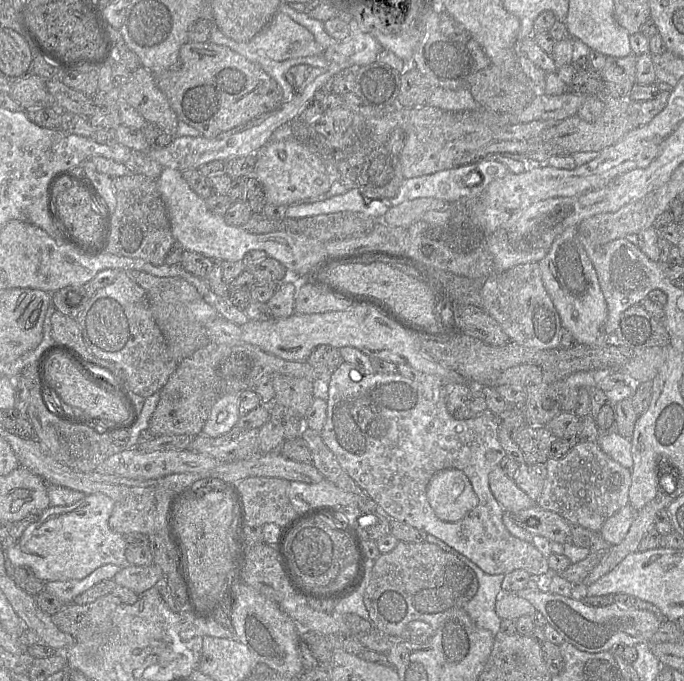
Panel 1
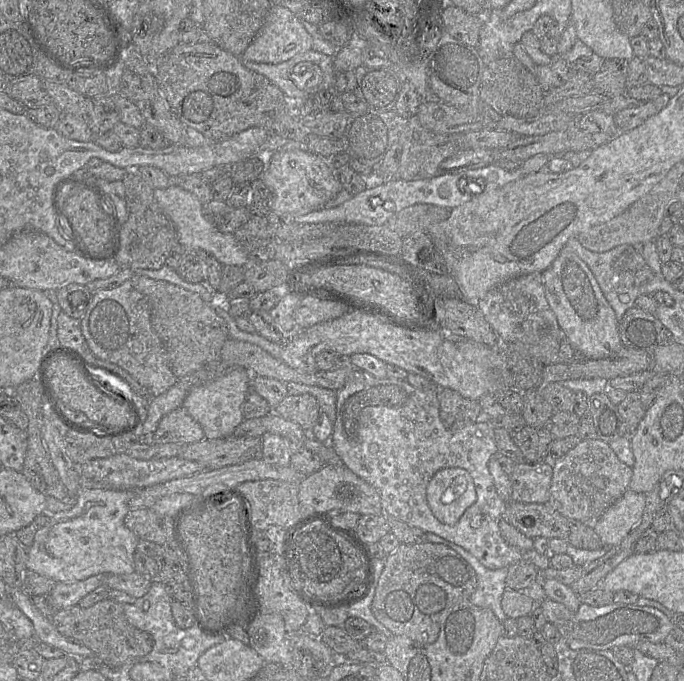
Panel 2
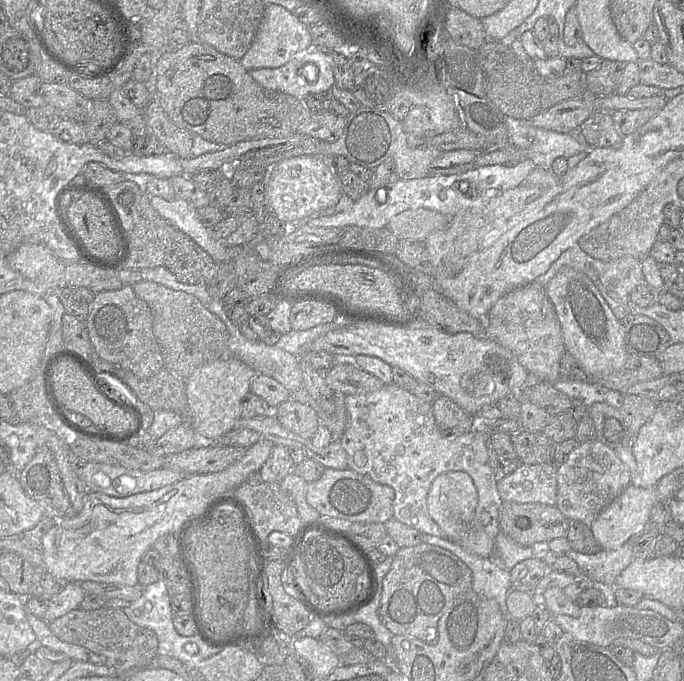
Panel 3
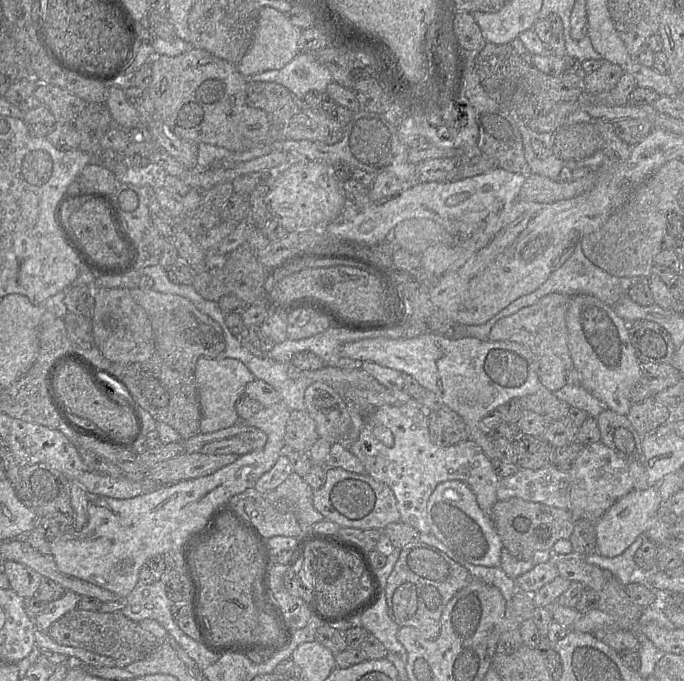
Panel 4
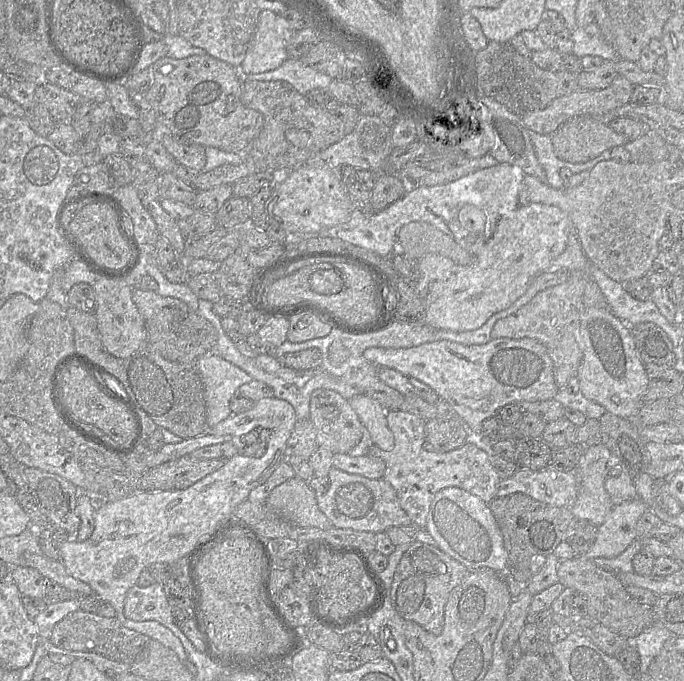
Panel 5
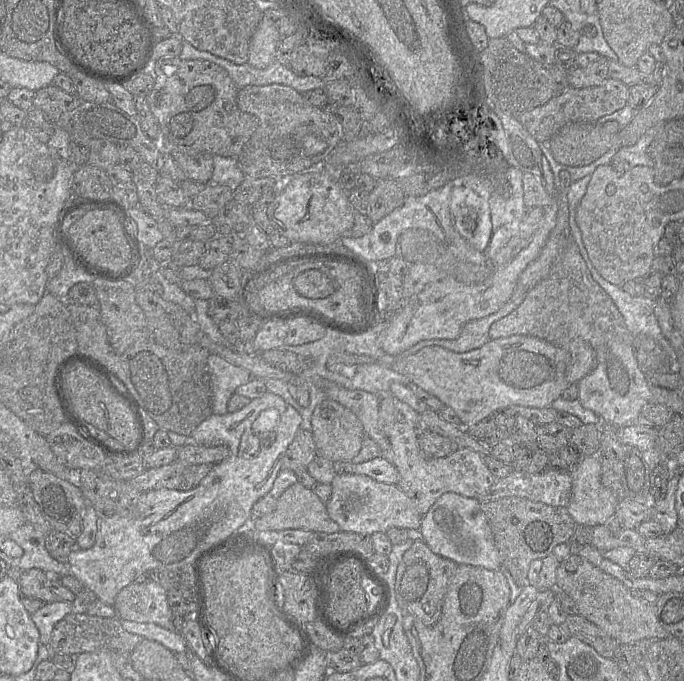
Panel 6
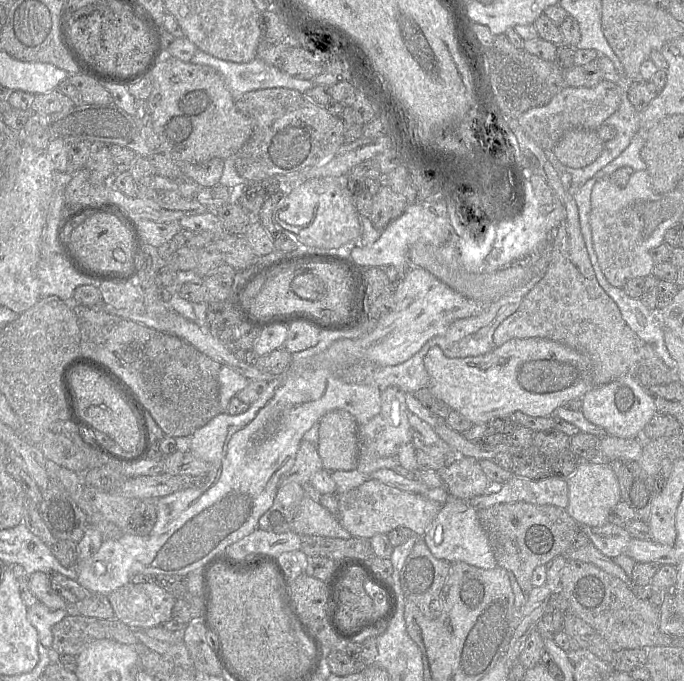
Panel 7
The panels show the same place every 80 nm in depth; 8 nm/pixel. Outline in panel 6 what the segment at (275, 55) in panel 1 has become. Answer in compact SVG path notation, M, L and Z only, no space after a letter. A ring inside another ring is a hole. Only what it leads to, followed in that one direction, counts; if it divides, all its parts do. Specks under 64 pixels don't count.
M262 18L249 45L248 64L257 69L264 69L275 62L275 54L281 35L272 19Z

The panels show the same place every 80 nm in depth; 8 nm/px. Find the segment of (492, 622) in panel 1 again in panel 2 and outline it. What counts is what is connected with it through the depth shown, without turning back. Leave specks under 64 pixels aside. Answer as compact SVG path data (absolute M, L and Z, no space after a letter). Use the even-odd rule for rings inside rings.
M426 532L426 539L429 543L443 544L451 548L470 564L478 580L478 586L471 595L470 602L476 606L492 610L495 616L501 622L504 622L507 616L501 607L501 600L507 589L505 580L508 574L508 568L489 569L461 546L449 542L434 533Z

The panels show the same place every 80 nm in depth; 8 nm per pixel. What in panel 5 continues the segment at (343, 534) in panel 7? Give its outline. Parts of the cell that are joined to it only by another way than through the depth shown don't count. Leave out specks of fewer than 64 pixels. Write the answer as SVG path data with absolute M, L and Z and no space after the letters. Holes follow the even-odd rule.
M295 476L277 486L266 500L266 508L294 526L331 529L333 524L319 509L317 495L309 484Z

